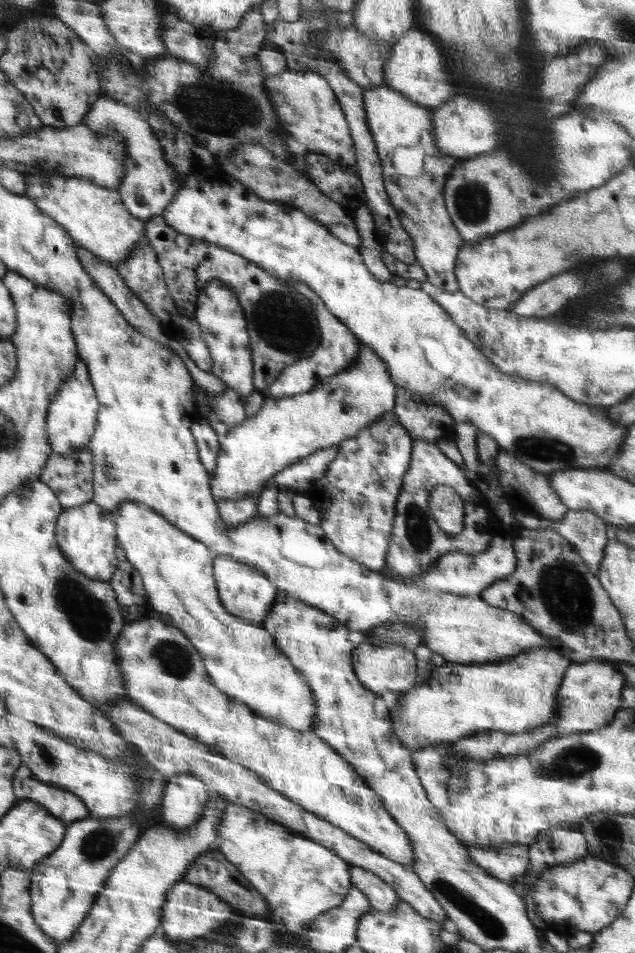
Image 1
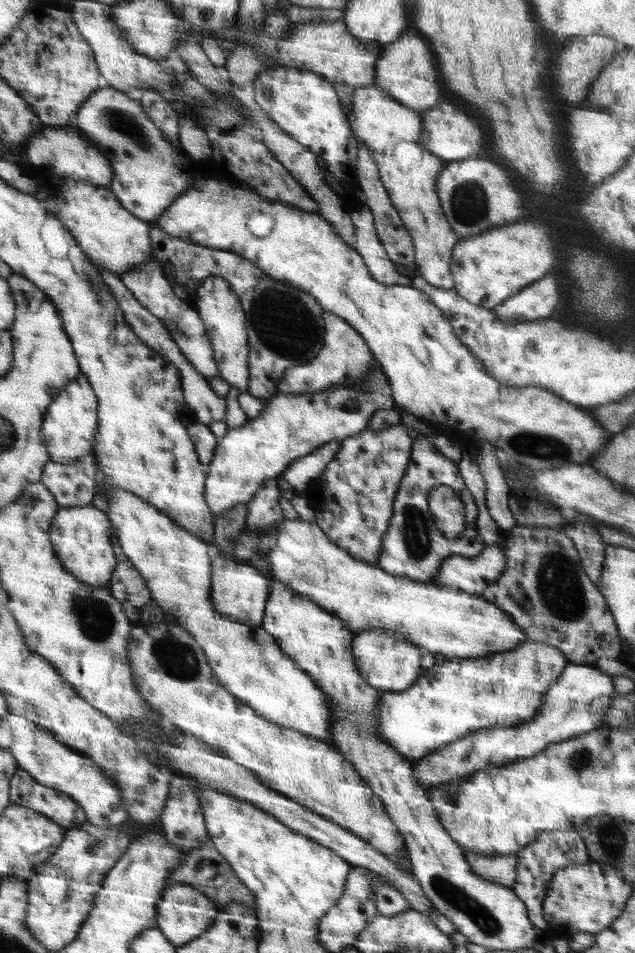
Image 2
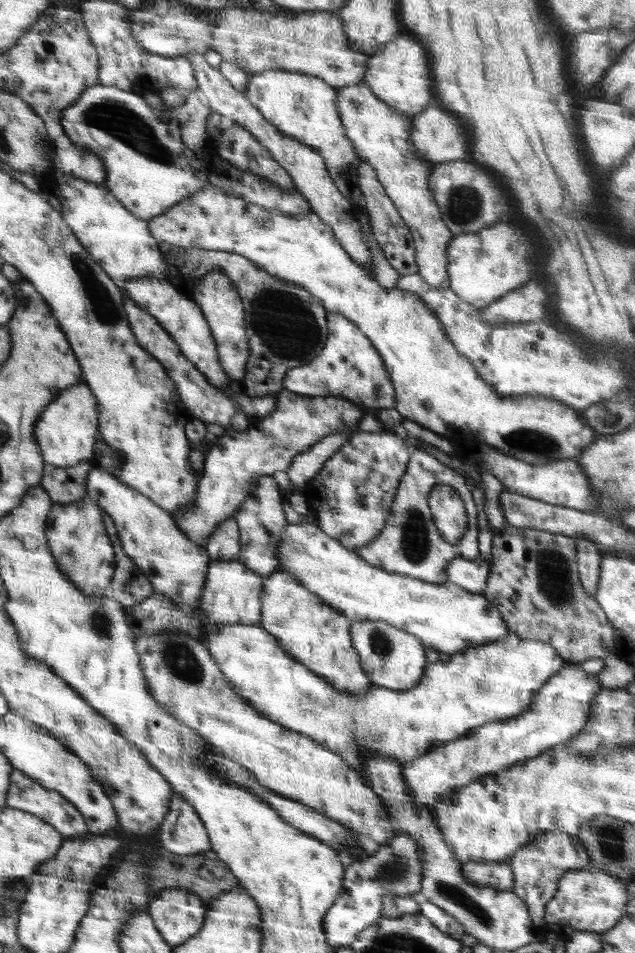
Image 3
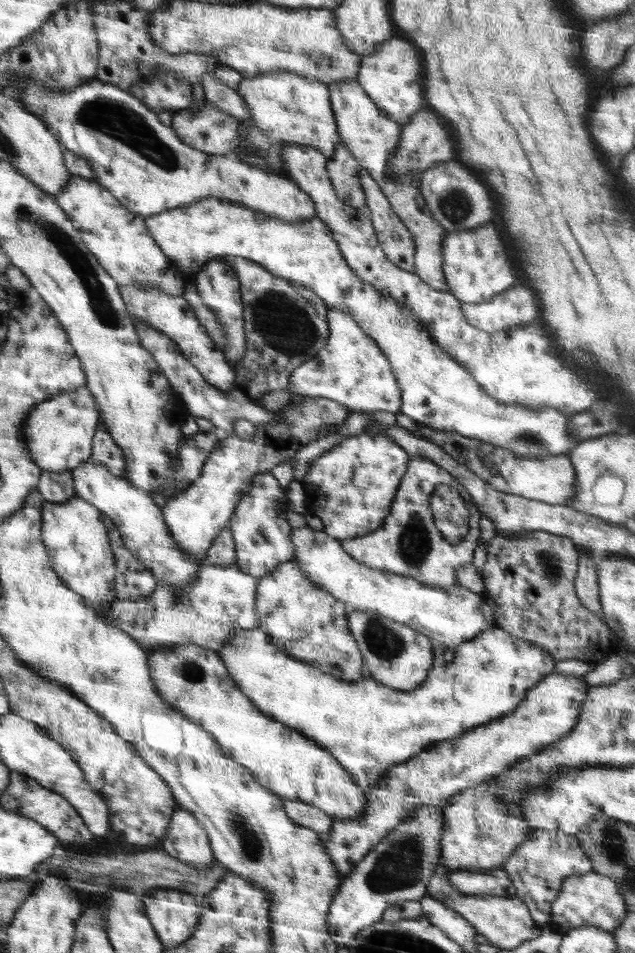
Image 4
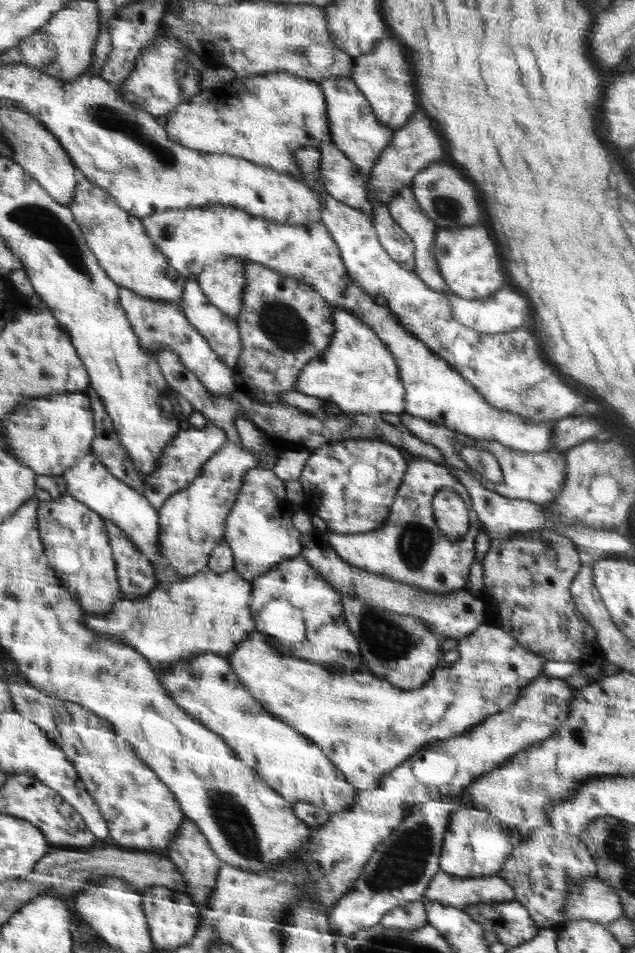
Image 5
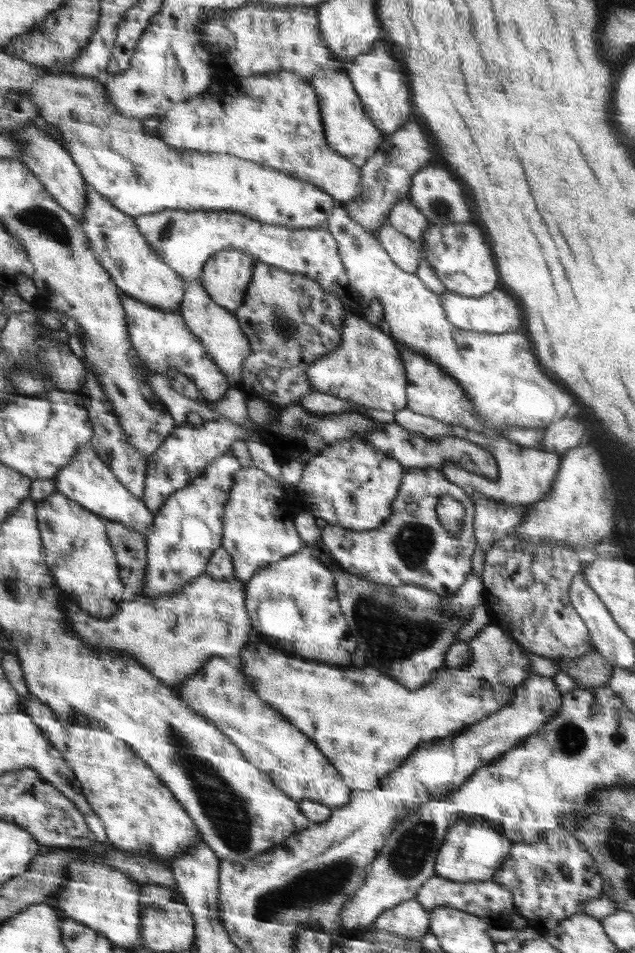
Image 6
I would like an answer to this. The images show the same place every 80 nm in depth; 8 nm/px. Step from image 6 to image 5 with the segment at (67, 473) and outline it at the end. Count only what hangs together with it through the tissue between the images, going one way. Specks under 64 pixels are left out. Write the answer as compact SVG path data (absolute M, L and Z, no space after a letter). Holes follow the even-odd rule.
M92 453L78 459L73 467L64 471L63 476L70 496L84 501L94 512L100 513L108 522L121 528L137 549L144 553L150 564L160 569L165 567L165 564L160 563L164 558L164 551L160 545L160 512L149 503L148 497L125 481L118 480L118 477L115 477Z

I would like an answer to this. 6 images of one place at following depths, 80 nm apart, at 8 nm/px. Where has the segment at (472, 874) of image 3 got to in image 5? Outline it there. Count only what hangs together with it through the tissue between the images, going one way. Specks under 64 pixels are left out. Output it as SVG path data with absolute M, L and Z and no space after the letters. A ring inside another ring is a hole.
M439 870L422 899L463 909L470 904L502 904L516 900L514 888L498 874L488 877L452 876Z

